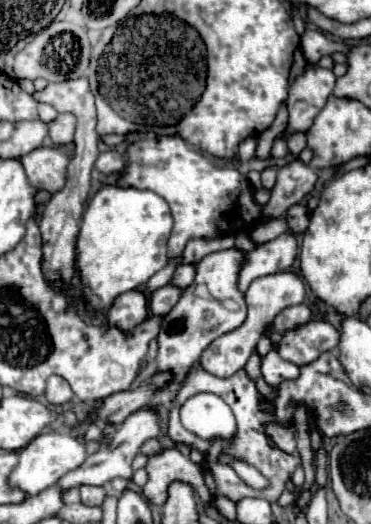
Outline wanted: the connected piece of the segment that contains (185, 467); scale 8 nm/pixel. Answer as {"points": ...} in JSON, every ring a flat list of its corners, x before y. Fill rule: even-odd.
{"points":[[166,448,162,454,150,456,150,460,146,464,146,472,148,472,148,482,144,484,142,492,152,504,162,506,168,496,168,486,172,482,180,480,180,482,186,482,188,486,192,486,194,494,200,498,200,502,206,508,212,506,214,496,210,494,210,490,204,482,204,474,200,470,200,466,196,466,180,450]]}

